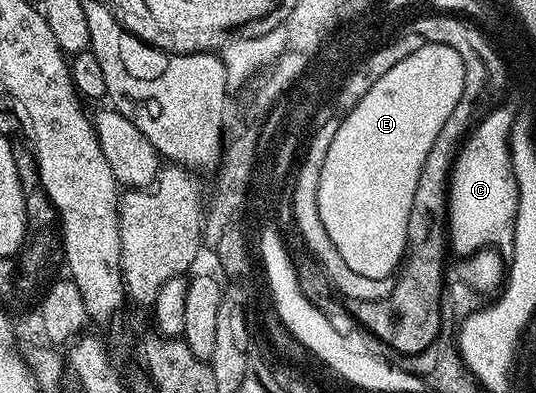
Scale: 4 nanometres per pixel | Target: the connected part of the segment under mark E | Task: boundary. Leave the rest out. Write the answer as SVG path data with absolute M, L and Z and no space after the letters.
M427 43L410 57L398 61L394 69L387 70L342 118L334 141L330 141L330 149L326 149L322 177L318 181L318 217L322 217L322 225L330 233L330 241L338 245L342 261L354 273L386 279L393 274L392 263L401 262L402 249L408 246L408 207L414 201L416 175L424 164L424 153L430 149L440 127L448 123L457 98L463 94L462 57L441 43Z

